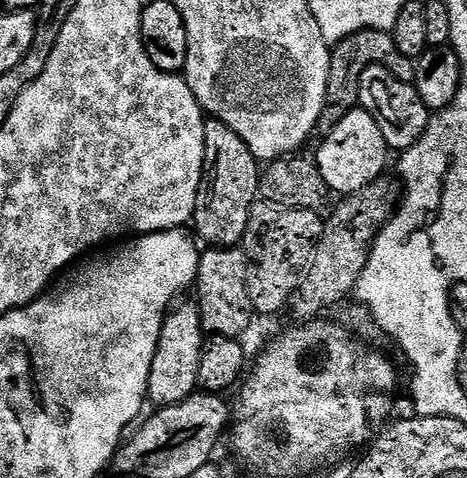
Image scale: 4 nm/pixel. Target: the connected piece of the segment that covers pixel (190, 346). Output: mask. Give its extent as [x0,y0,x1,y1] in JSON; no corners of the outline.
[146,304,208,407]

